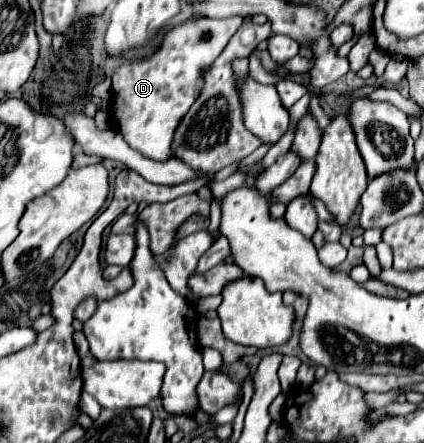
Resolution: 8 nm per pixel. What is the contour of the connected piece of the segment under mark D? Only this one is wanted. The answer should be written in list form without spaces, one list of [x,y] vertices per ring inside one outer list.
[[[233,16],[225,20],[193,18],[165,34],[163,46],[149,58],[133,64],[123,64],[113,72],[113,102],[111,122],[119,126],[127,144],[143,156],[163,160],[173,156],[171,138],[181,116],[187,114],[203,86],[203,70],[213,64],[229,38],[239,30],[243,18]]]

